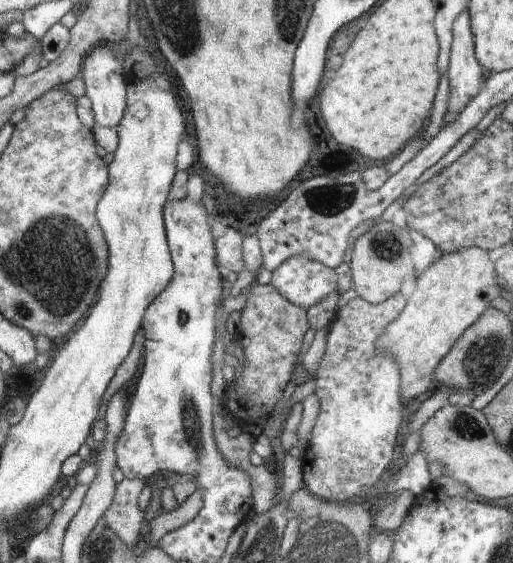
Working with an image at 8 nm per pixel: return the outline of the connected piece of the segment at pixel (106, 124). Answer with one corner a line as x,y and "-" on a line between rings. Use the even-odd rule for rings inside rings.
95,46
82,61
81,77
87,97
91,100
94,119
104,128
114,128
124,116
127,103
128,79
122,63
112,54
111,46

